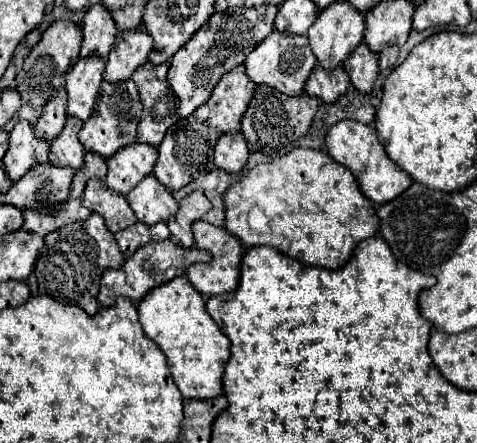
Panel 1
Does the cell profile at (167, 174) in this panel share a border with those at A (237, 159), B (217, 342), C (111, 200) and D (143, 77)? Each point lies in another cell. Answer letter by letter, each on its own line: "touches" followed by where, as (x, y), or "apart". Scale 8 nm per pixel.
A: touches (216, 143)
B: apart
C: apart
D: touches (166, 131)

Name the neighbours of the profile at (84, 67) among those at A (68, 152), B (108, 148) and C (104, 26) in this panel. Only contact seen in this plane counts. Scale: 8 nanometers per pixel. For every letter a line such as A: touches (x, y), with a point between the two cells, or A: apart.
A: touches (76, 117)
B: touches (96, 102)
C: touches (93, 56)

